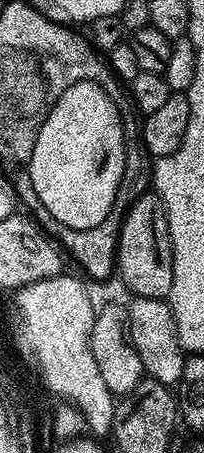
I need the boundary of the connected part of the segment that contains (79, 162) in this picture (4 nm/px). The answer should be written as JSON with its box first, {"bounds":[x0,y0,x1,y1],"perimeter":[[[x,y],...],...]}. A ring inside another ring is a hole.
{"bounds":[28,80,125,230],"perimeter":[[[80,80],[64,90],[36,137],[28,187],[36,191],[56,221],[69,229],[90,230],[112,209],[124,161],[125,137],[118,106],[101,85]]]}

